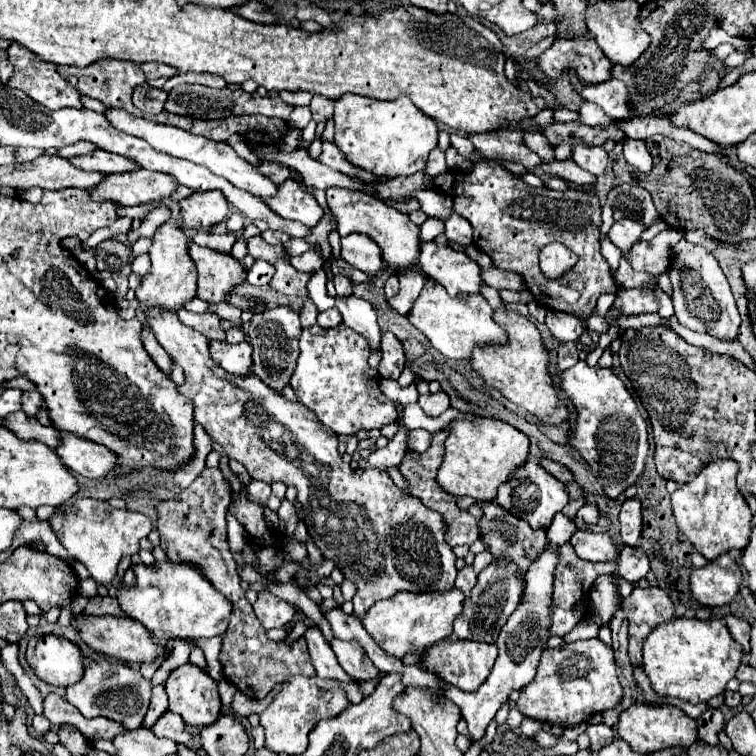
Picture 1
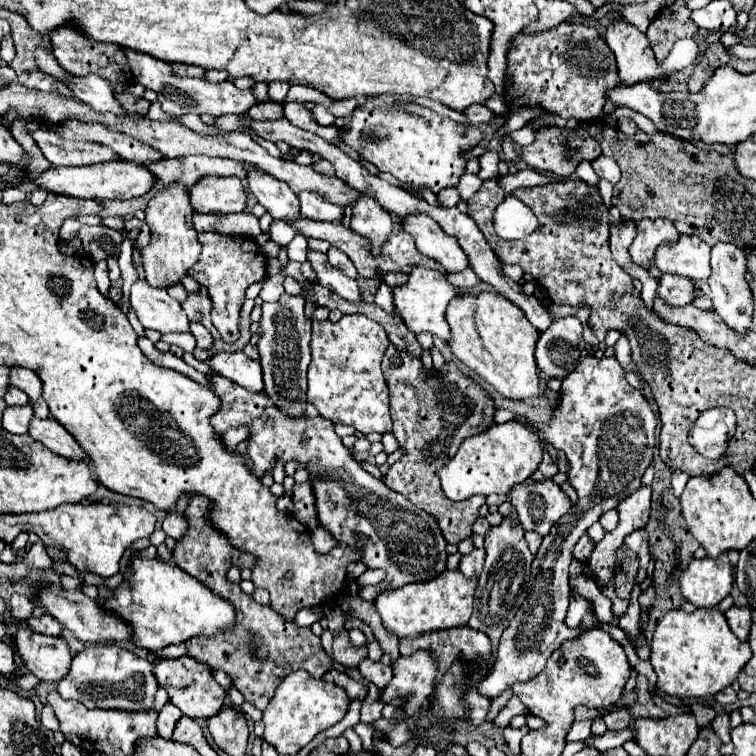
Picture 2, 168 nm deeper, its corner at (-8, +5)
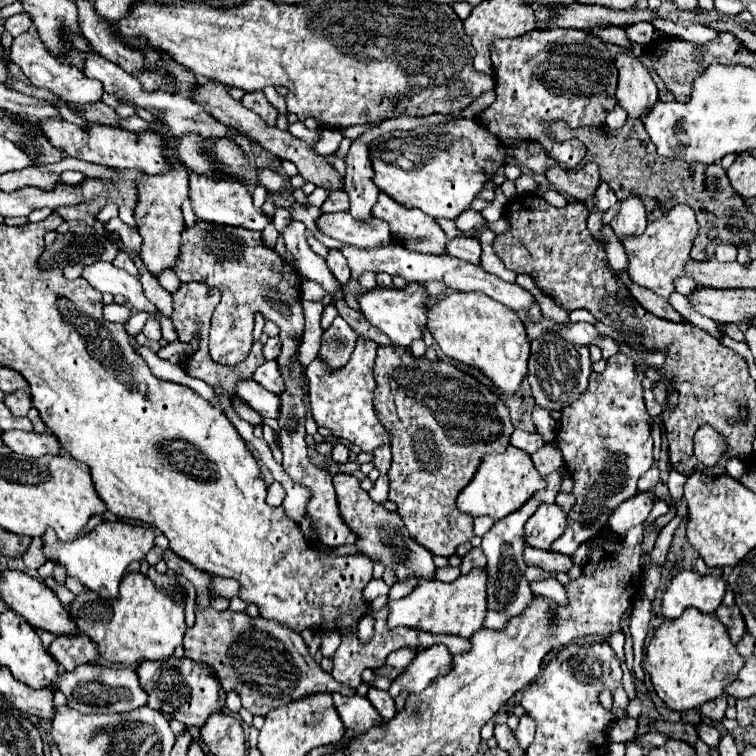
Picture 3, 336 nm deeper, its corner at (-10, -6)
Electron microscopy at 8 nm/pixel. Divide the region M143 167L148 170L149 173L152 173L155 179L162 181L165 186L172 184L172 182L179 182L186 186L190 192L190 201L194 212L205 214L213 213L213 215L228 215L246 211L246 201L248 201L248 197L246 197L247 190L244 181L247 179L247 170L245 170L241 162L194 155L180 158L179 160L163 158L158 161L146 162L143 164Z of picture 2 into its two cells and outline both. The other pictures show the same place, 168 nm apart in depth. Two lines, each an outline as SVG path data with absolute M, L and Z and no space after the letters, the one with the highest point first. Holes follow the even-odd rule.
M200 155L177 159L160 159L146 162L143 167L154 175L155 179L167 186L172 182L182 183L190 190L197 179L203 176L236 176L247 179L247 170L241 162L228 159L212 158Z
M203 176L189 190L194 212L228 215L246 211L246 186L236 176Z

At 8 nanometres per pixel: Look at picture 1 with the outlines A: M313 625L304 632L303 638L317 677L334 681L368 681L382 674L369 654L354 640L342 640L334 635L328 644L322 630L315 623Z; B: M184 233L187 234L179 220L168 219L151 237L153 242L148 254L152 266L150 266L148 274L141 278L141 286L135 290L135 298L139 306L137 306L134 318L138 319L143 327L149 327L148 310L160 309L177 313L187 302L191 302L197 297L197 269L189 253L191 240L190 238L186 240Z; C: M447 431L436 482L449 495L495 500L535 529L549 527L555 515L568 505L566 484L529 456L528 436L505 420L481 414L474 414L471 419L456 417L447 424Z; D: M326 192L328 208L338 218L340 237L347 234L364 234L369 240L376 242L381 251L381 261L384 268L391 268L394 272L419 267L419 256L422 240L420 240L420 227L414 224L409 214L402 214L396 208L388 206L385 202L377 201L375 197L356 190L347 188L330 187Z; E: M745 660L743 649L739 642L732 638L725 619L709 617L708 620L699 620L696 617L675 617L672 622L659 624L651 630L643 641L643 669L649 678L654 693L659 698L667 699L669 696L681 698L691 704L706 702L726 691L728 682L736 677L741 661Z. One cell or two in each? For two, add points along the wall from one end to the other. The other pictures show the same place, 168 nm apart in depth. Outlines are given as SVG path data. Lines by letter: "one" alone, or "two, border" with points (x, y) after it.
A: two, border (330, 644), (339, 665), (349, 677), (353, 678)
B: one
C: two, border (529, 456), (496, 489), (495, 499)
D: one
E: one

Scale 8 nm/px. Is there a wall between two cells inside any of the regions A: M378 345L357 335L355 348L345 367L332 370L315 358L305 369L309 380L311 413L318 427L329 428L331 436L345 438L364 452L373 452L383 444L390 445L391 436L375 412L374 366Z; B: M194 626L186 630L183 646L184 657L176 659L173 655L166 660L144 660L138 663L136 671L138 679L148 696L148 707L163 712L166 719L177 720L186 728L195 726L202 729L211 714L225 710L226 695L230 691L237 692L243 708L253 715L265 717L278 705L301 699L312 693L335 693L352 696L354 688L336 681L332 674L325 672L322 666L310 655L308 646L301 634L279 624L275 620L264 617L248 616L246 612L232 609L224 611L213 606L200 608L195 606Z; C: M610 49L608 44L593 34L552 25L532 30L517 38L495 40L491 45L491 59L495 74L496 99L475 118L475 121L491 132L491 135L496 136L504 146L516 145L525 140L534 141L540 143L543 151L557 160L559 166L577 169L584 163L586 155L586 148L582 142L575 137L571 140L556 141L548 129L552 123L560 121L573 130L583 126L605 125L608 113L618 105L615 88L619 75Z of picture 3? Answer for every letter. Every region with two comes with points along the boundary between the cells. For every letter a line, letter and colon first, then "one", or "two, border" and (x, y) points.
A: one
B: two, border (184, 657), (207, 665), (226, 693)
C: one

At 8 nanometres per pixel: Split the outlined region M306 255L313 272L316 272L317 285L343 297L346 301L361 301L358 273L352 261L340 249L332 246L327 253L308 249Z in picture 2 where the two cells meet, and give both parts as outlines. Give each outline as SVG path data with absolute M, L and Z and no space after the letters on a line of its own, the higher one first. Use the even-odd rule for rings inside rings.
M332 246L328 249L327 256L332 266L340 269L348 278L358 280L358 273L356 272L354 264L352 264L352 261L350 261L344 252Z
M308 249L306 255L313 272L316 272L317 285L328 289L343 297L346 301L361 301L361 293L358 280L350 279L346 274L329 262L327 253Z

